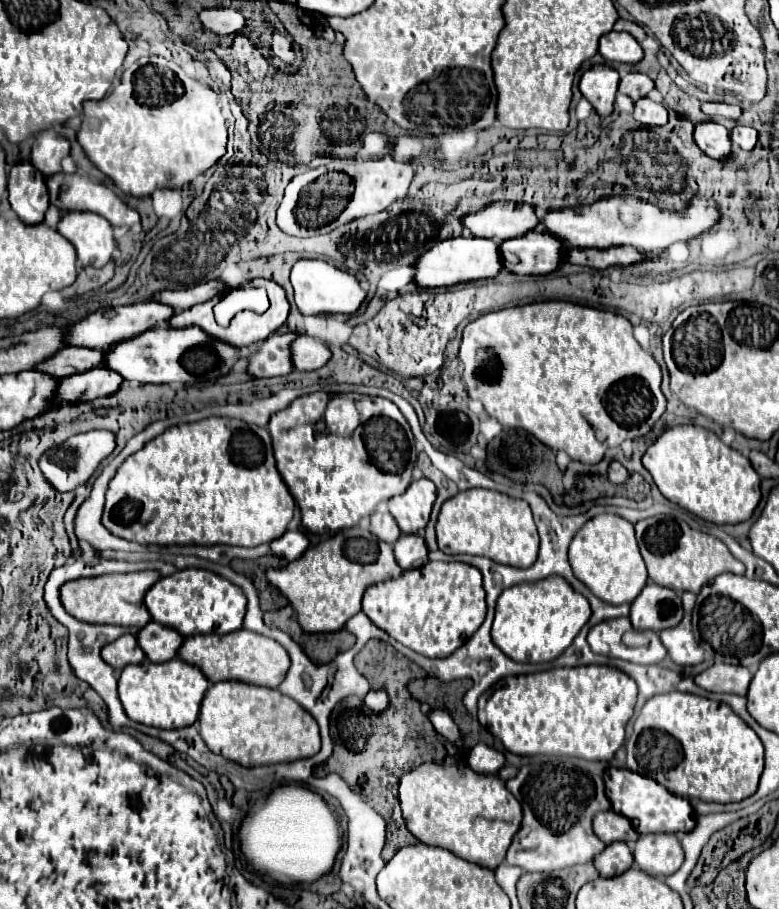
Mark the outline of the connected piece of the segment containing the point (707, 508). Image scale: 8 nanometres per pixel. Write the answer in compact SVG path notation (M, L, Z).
M674 426L666 430L642 456L664 498L712 524L738 524L748 520L760 502L760 478L750 460L726 446L714 432L700 426Z

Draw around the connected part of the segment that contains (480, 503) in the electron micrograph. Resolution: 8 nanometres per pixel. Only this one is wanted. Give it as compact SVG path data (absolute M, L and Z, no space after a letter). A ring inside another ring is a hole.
M484 488L458 492L444 502L438 524L438 546L444 554L484 556L498 564L530 568L538 558L538 532L528 502Z

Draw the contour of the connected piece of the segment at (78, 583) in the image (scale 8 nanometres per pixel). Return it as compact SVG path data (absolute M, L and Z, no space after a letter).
M132 572L132 574L106 574L94 578L70 580L60 588L60 602L70 616L90 624L116 624L142 628L150 622L148 610L144 610L144 594L160 578L158 572Z

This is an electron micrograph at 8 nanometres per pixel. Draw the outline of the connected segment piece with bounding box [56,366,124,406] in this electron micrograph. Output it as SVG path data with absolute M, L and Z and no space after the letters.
M104 366L96 370L88 370L88 374L76 374L72 378L64 378L64 382L60 382L60 398L56 398L56 406L62 400L88 402L102 396L110 396L120 388L122 382L124 378L120 374Z

